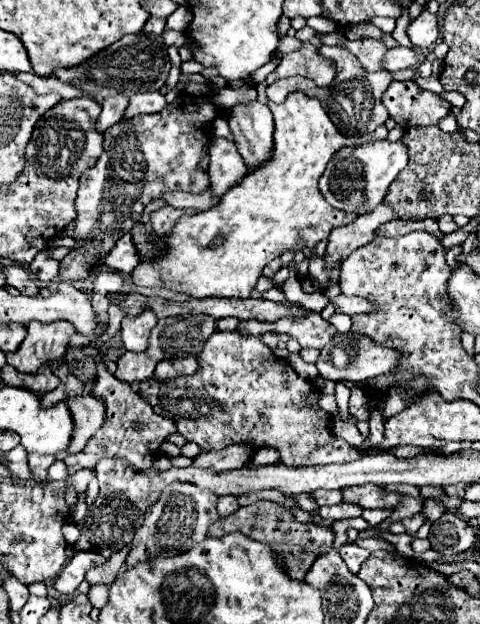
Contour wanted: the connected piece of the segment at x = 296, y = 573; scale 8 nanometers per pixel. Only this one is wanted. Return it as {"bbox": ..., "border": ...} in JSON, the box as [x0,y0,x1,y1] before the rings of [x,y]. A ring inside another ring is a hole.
{"bbox":[208,501,334,579],"border":[[[256,501],[248,507],[240,507],[236,513],[232,513],[224,519],[218,519],[214,525],[210,525],[208,535],[222,537],[222,535],[234,533],[234,531],[242,531],[244,535],[270,545],[272,551],[276,553],[276,559],[282,565],[286,565],[288,573],[294,579],[304,579],[304,575],[308,573],[308,569],[316,561],[316,557],[322,553],[328,553],[328,549],[332,549],[332,541],[334,541],[334,531],[330,527],[320,527],[316,523],[306,523],[306,525],[298,523],[286,509],[282,509],[280,505],[270,503],[270,501]]]}

